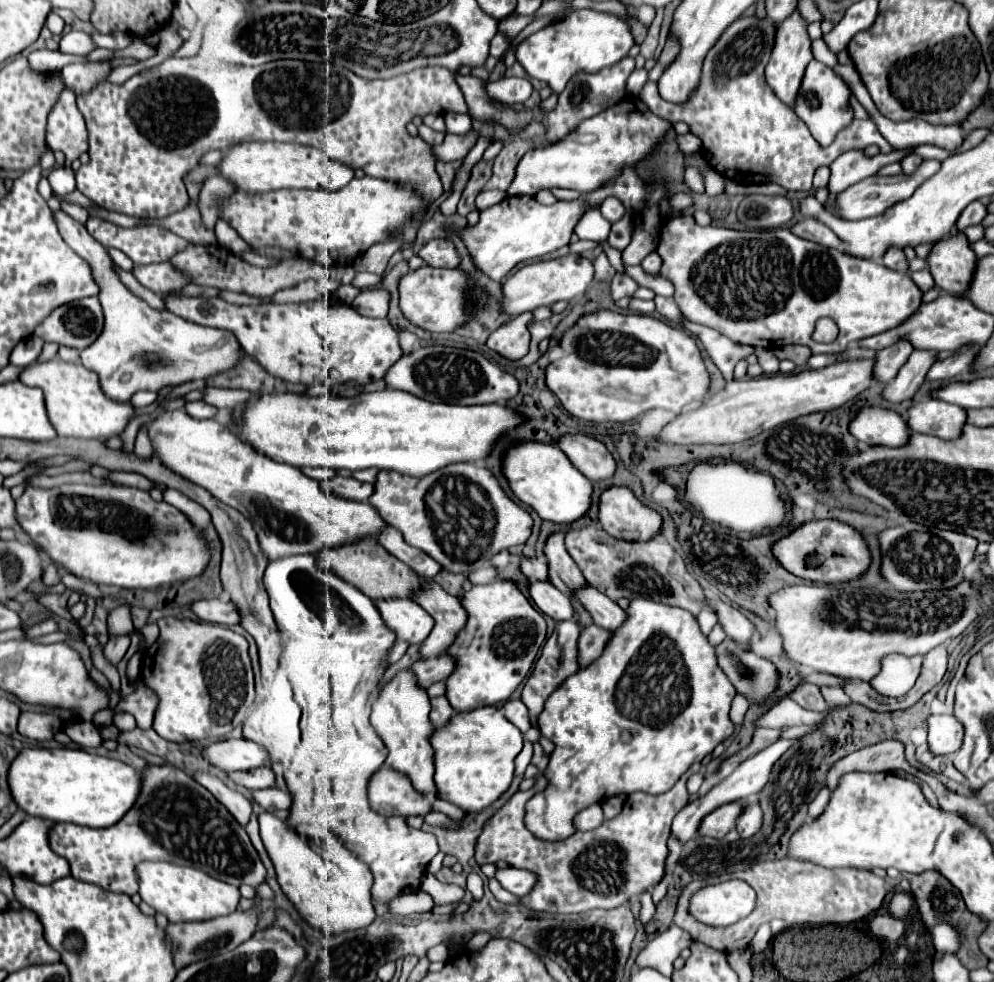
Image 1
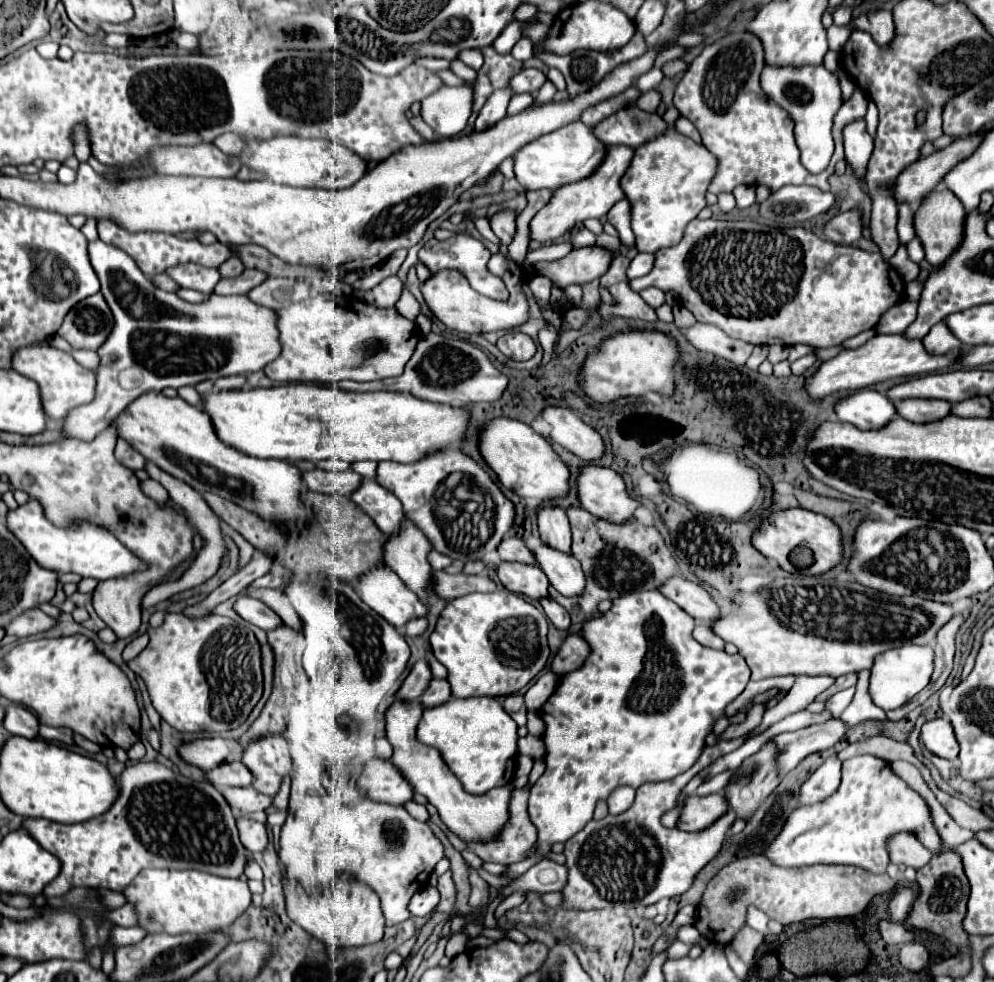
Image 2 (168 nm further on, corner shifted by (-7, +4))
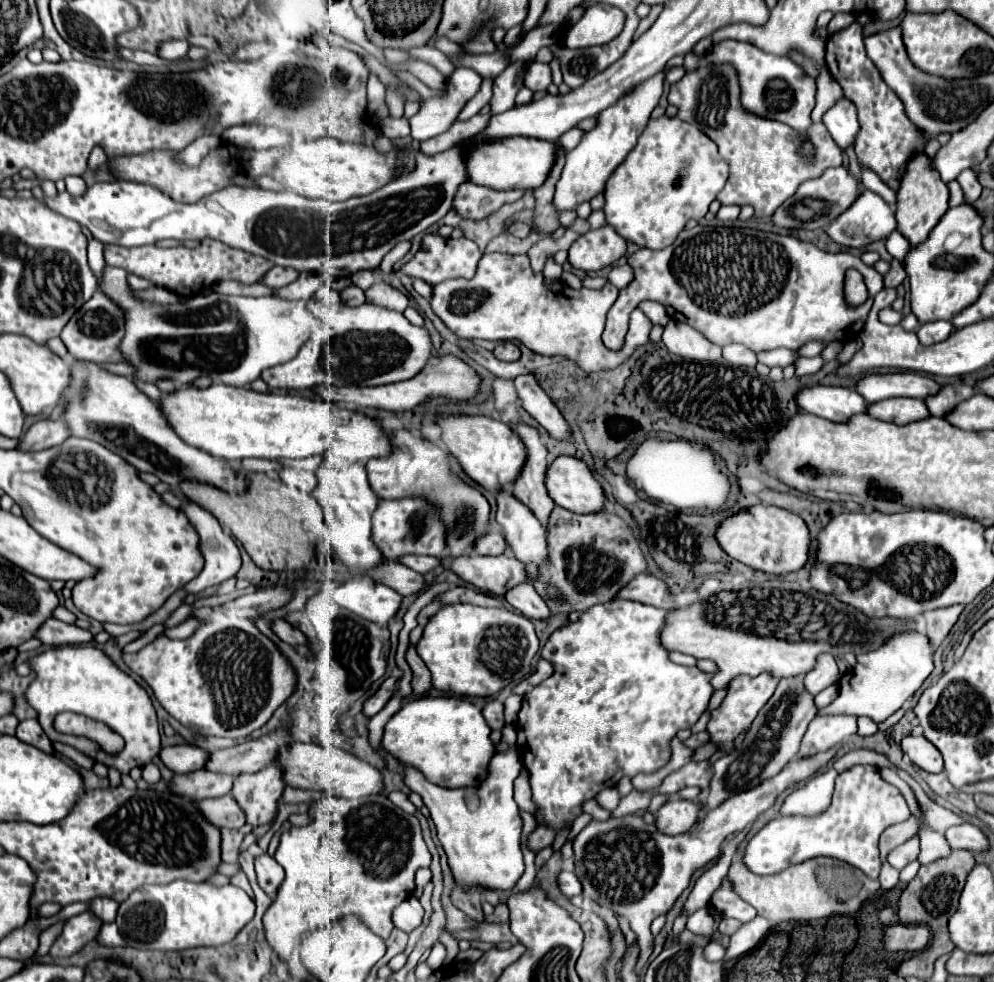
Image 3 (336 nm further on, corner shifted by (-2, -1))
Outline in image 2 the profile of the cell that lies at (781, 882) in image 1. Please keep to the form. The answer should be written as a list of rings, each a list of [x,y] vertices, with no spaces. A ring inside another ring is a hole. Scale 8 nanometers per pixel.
[[[752,855],[722,867],[710,879],[698,903],[698,919],[694,927],[700,931],[702,937],[720,945],[730,945],[738,931],[746,927],[748,905],[758,907],[770,919],[776,919],[782,925],[790,925],[806,919],[844,919],[858,915],[876,895],[888,893],[892,889],[894,879],[890,879],[886,873],[876,875],[850,865],[810,865],[794,869],[774,865],[764,855]],[[732,889],[744,889],[744,893],[732,905],[726,905],[726,895]]]

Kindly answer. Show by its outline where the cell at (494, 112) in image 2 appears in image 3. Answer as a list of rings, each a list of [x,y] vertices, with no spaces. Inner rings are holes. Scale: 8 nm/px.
[[[511,62],[505,72],[501,72],[493,80],[493,98],[491,98],[491,114],[501,114],[515,106],[515,96],[519,88],[523,88],[523,78],[527,72],[527,62]]]

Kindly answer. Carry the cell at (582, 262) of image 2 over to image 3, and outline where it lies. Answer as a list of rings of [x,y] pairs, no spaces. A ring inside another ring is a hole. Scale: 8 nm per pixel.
[[[613,226],[589,230],[579,236],[569,248],[569,262],[575,270],[591,272],[611,266],[627,250],[627,240],[621,238]]]

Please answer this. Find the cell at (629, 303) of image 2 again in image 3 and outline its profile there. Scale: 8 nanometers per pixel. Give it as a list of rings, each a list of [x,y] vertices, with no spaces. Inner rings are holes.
[[[493,252],[483,254],[471,280],[453,278],[433,286],[431,308],[459,338],[503,342],[519,340],[535,354],[563,356],[585,372],[601,372],[613,370],[629,360],[639,346],[649,342],[649,332],[653,328],[643,310],[635,308],[631,314],[625,348],[621,352],[609,352],[601,342],[601,334],[605,328],[605,316],[617,300],[617,294],[619,290],[609,282],[601,290],[589,290],[585,286],[581,290],[573,290],[563,280],[547,284],[543,272],[531,270],[525,254],[509,256]]]

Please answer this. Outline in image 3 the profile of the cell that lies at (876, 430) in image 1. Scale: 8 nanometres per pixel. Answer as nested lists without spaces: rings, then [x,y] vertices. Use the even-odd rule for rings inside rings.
[[[807,386],[795,394],[795,402],[801,410],[815,414],[831,422],[849,420],[855,414],[867,412],[867,402],[849,388],[841,386]]]

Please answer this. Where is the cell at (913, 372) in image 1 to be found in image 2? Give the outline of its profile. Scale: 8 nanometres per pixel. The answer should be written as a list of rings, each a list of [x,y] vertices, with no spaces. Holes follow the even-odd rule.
[[[942,321],[930,329],[922,343],[930,355],[948,355],[950,351],[962,347],[962,343],[950,333],[950,329]]]

